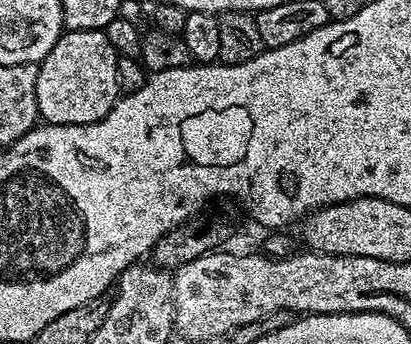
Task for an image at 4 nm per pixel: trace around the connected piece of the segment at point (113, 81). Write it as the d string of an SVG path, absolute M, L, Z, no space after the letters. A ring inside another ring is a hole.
M64 31L52 46L51 52L38 64L36 102L39 117L47 124L91 124L108 115L112 106L120 99L118 57L118 50L112 46L105 31Z

